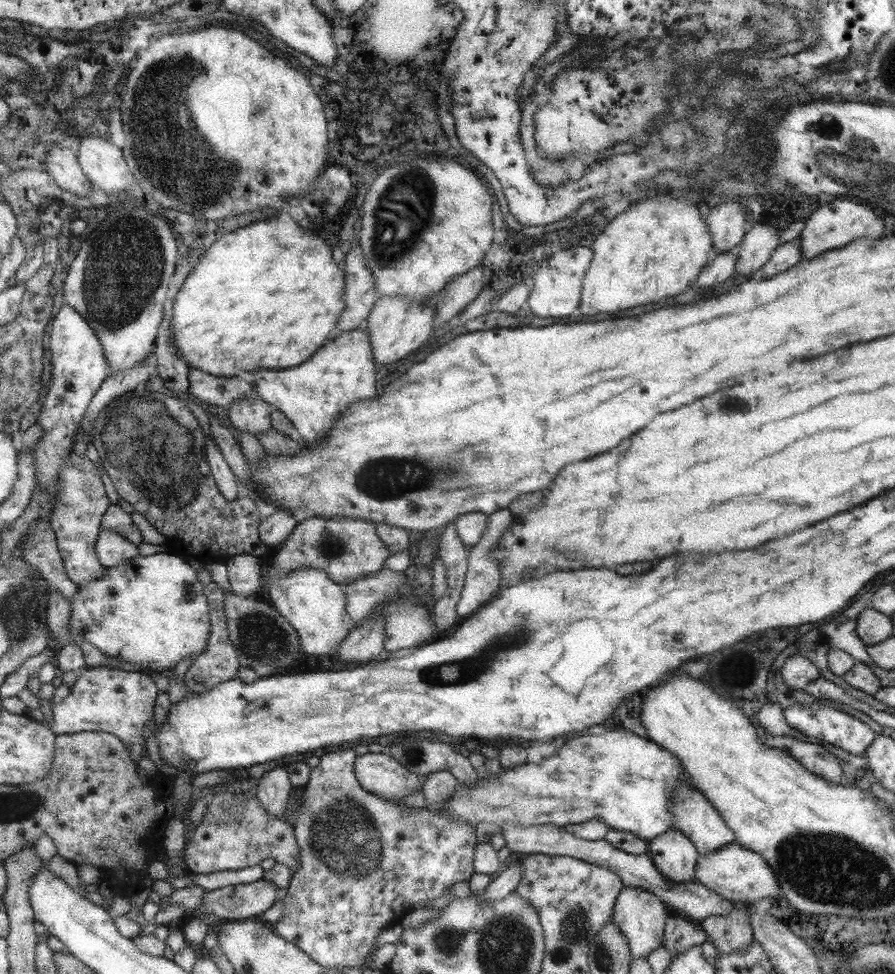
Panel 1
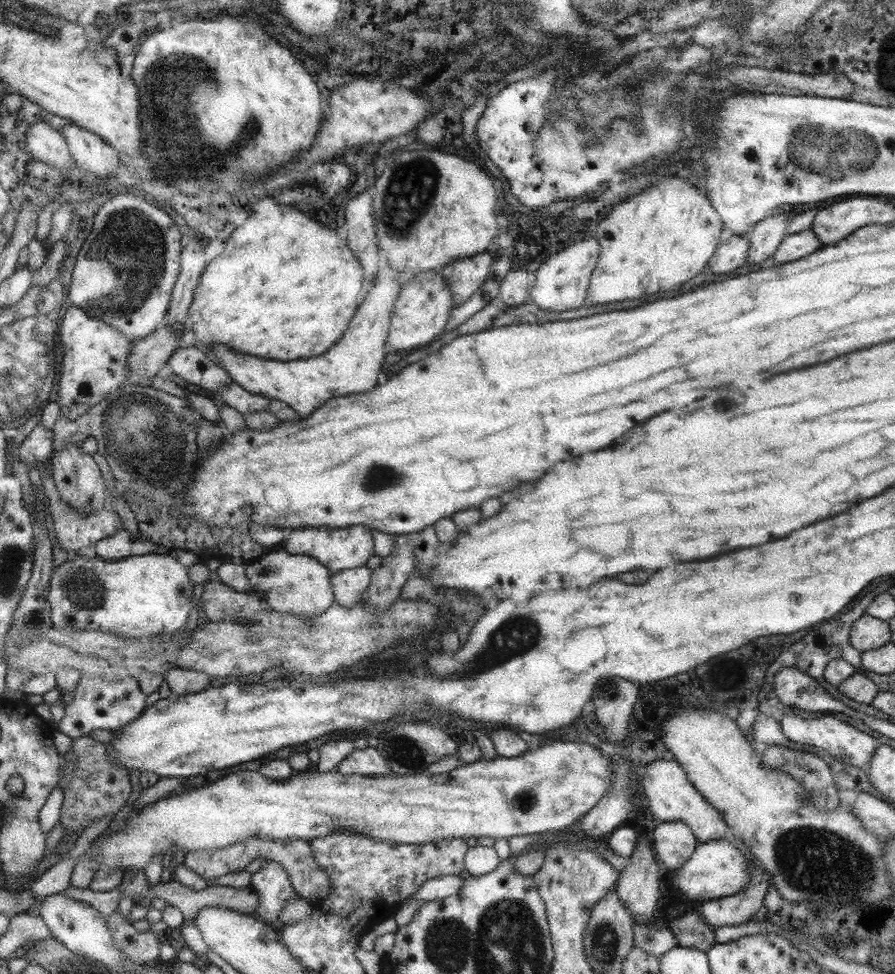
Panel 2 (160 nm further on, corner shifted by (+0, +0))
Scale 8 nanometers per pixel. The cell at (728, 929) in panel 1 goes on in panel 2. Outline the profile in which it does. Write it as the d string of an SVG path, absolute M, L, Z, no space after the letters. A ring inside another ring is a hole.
M744 851L744 854L748 856L750 863L746 864L746 868L749 869L750 880L741 891L737 891L734 895L721 897L718 899L711 899L704 901L699 910L699 916L711 927L717 928L723 925L735 925L748 922L748 918L761 906L769 888L771 888L772 880L768 872L765 872L749 854Z

